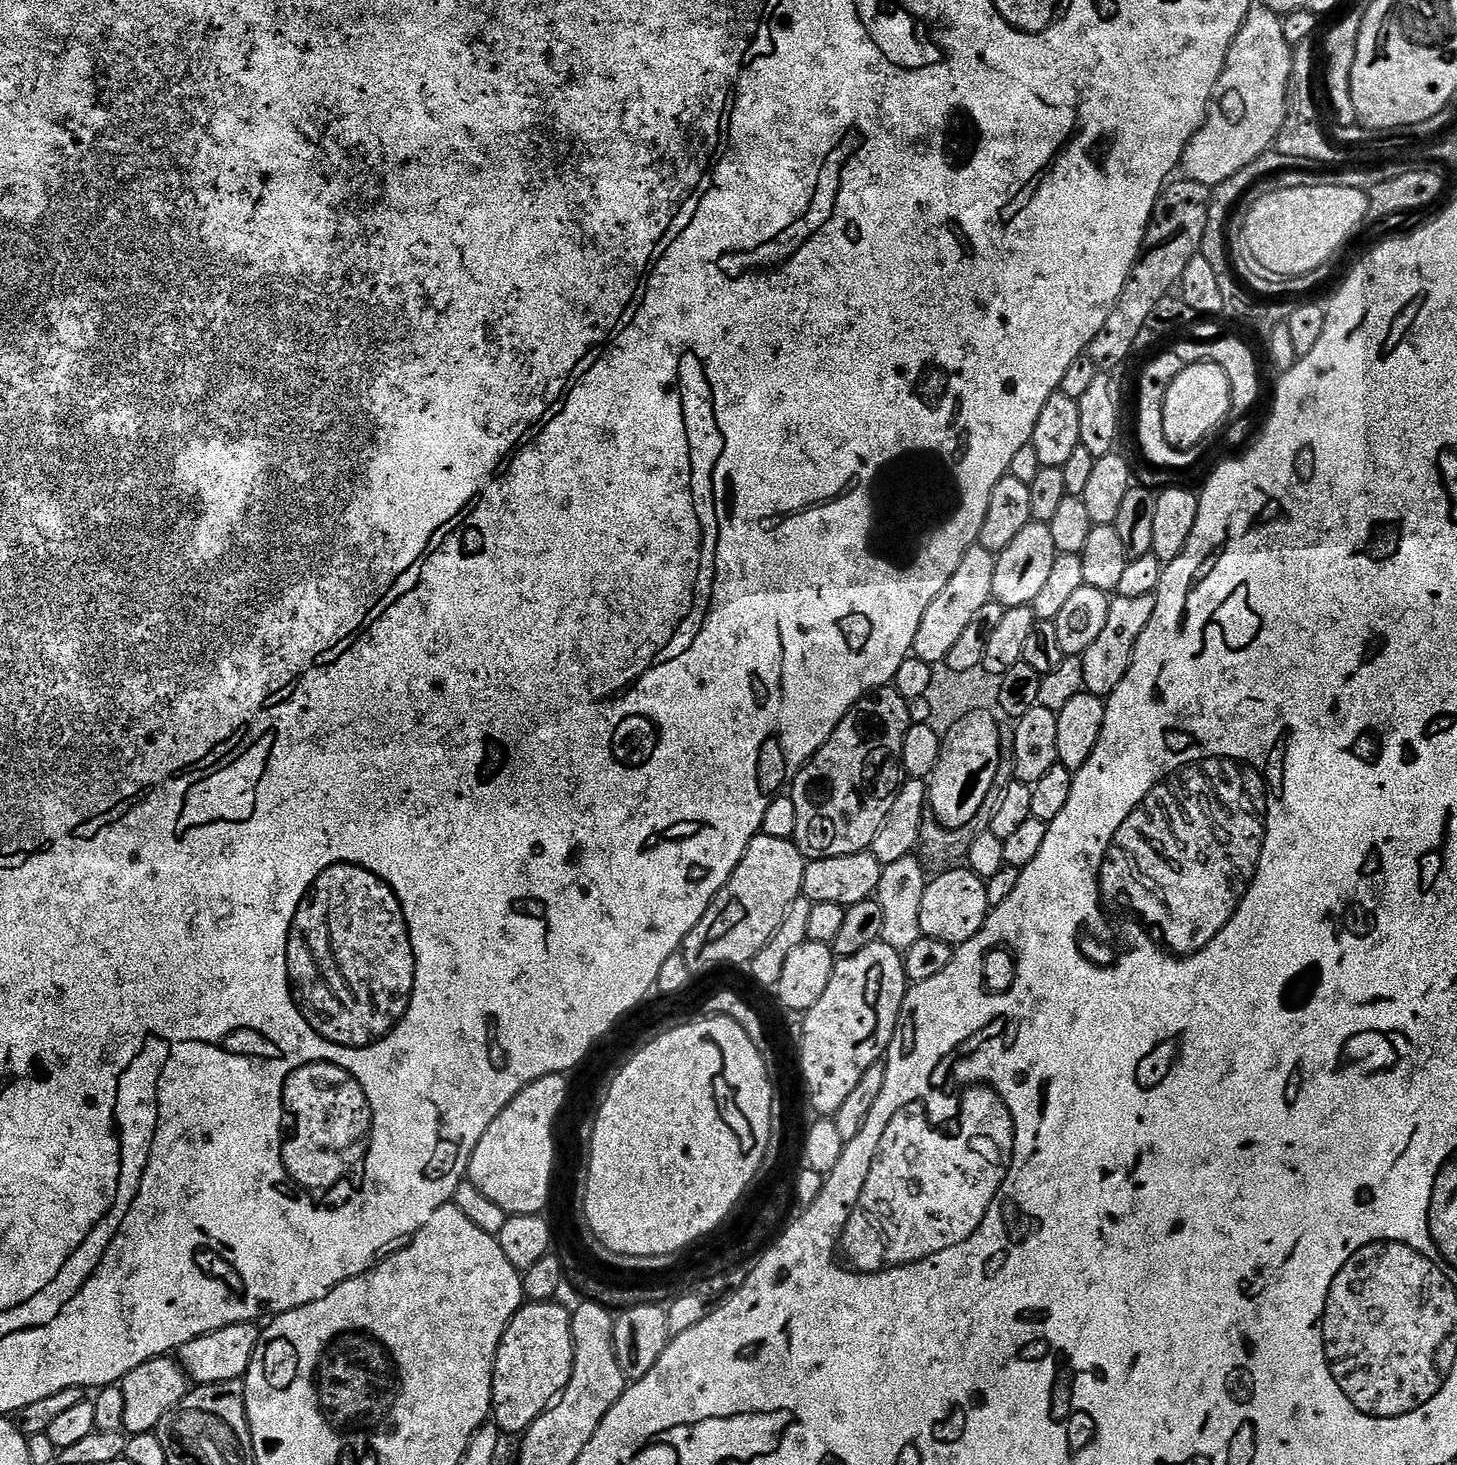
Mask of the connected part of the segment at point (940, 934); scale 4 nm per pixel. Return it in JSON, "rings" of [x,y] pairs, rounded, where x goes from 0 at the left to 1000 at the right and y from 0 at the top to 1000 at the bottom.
{"rings":[[[657,591],[638,600],[636,610],[633,610],[633,637],[644,643],[658,646],[674,635],[679,622],[676,601],[664,592]]]}

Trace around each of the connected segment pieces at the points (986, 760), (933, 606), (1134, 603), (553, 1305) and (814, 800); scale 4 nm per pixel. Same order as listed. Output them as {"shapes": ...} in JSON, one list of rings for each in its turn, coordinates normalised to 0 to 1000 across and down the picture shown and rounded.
{"shapes":[[[[670,487],[662,491],[653,500],[651,504],[646,507],[644,523],[640,526],[637,535],[637,552],[642,556],[646,566],[651,567],[658,565],[663,565],[669,556],[674,551],[679,537],[682,536],[682,528],[685,528],[688,506],[684,502],[684,494],[682,494],[680,488]]],[[[672,370],[667,372],[660,381],[658,389],[655,389],[652,397],[644,404],[644,408],[638,411],[636,419],[633,419],[633,427],[630,427],[630,433],[627,433],[626,448],[629,451],[640,455],[649,453],[652,444],[658,439],[658,435],[666,427],[666,424],[671,420],[671,416],[682,409],[682,389],[684,377],[677,375]]],[[[768,405],[763,408],[762,419],[759,422],[759,428],[756,429],[756,433],[754,433],[754,435],[748,441],[748,444],[745,444],[741,448],[745,463],[743,472],[760,476],[765,471],[767,471],[767,466],[770,466],[770,463],[773,463],[773,460],[776,457],[778,441],[781,441],[781,435],[784,435],[784,430],[787,430],[787,427],[789,427],[789,422],[792,422],[793,413],[793,408],[791,405],[784,405],[781,408],[773,408]]],[[[384,889],[360,889],[345,911],[338,933],[337,969],[344,978],[359,979],[386,950],[394,932],[393,897]]],[[[612,468],[601,470],[592,475],[583,485],[581,490],[575,493],[572,501],[570,501],[568,506],[558,515],[542,535],[542,543],[548,552],[548,567],[545,575],[552,585],[555,587],[575,586],[578,583],[589,583],[598,580],[600,569],[603,569],[603,564],[608,561],[608,556],[611,556],[611,550],[614,550],[614,545],[618,539],[619,506],[625,494],[623,478]]]]}

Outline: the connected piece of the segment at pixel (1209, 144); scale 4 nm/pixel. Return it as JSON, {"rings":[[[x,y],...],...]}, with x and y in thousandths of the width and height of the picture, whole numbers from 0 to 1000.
{"rings":[[[861,4],[857,8],[855,15],[852,15],[844,31],[841,45],[836,53],[836,59],[833,59],[832,70],[829,72],[829,79],[826,82],[826,85],[821,89],[819,94],[817,94],[813,103],[811,117],[815,122],[830,127],[838,126],[841,124],[841,122],[850,119],[852,113],[858,113],[861,108],[863,108],[875,99],[884,77],[887,33],[887,31],[883,29],[883,23],[880,23],[880,13],[876,9],[867,4]]]}

